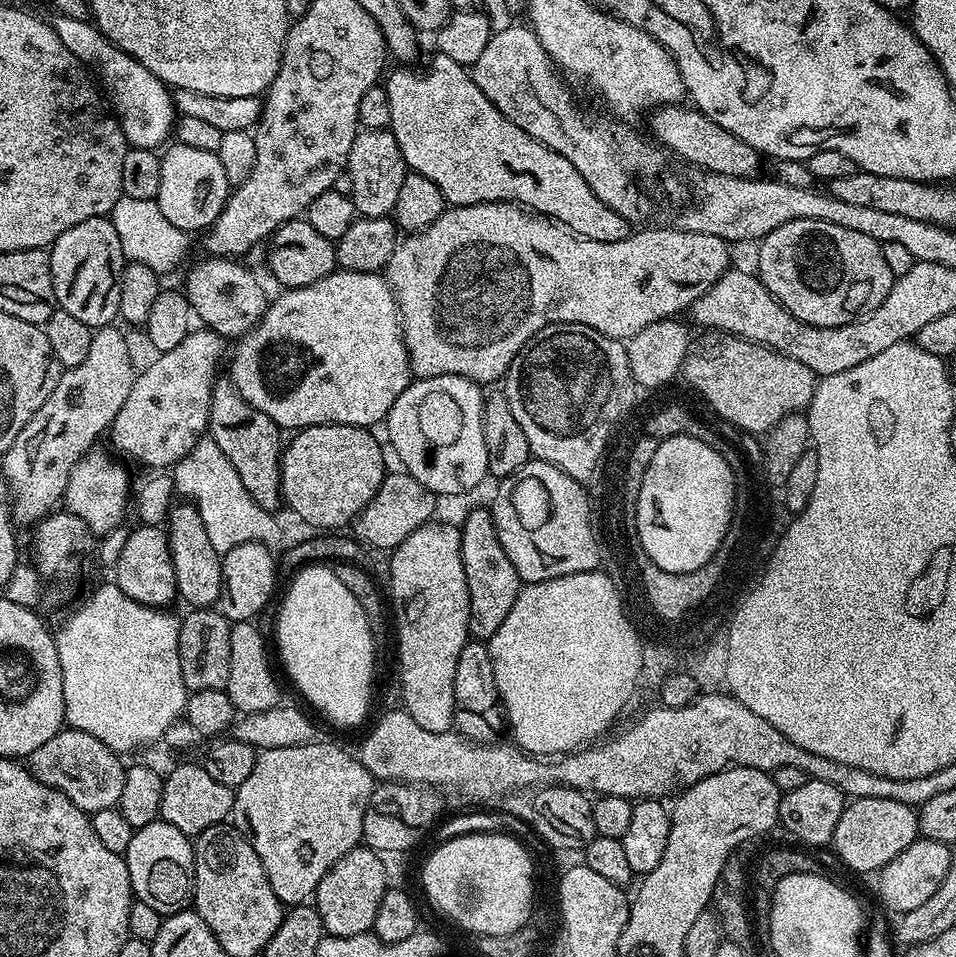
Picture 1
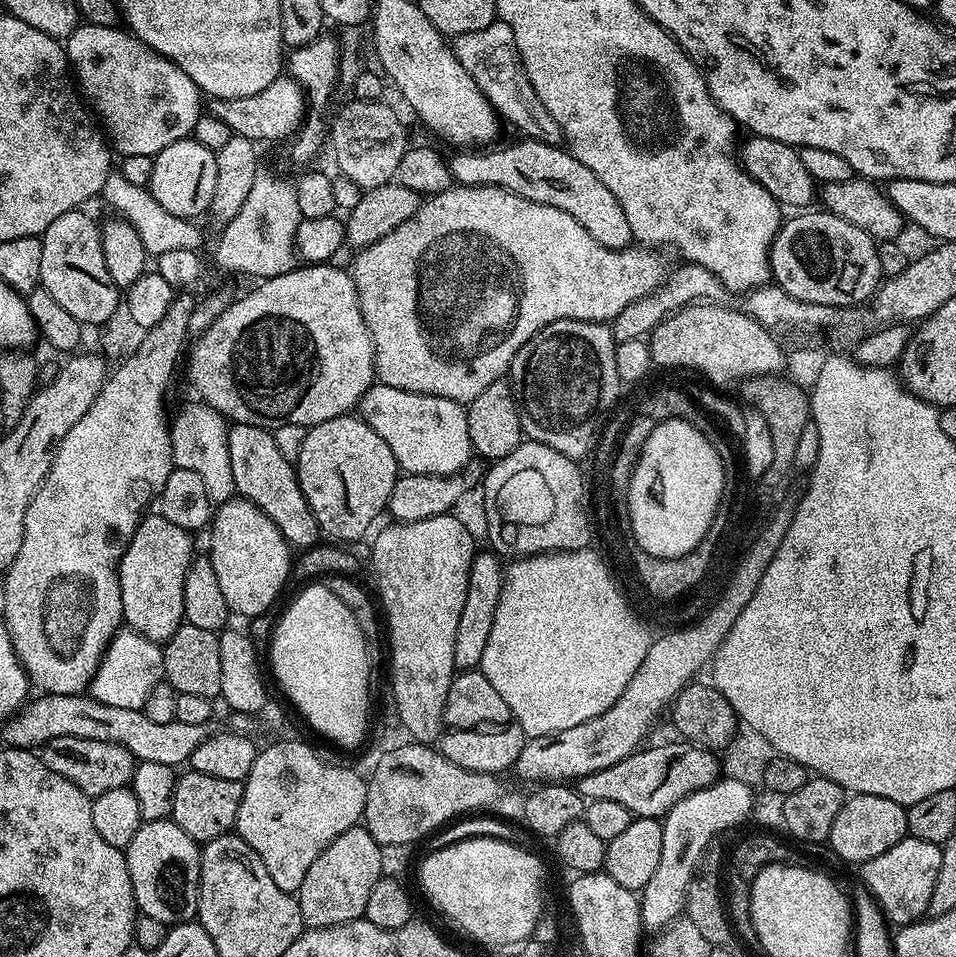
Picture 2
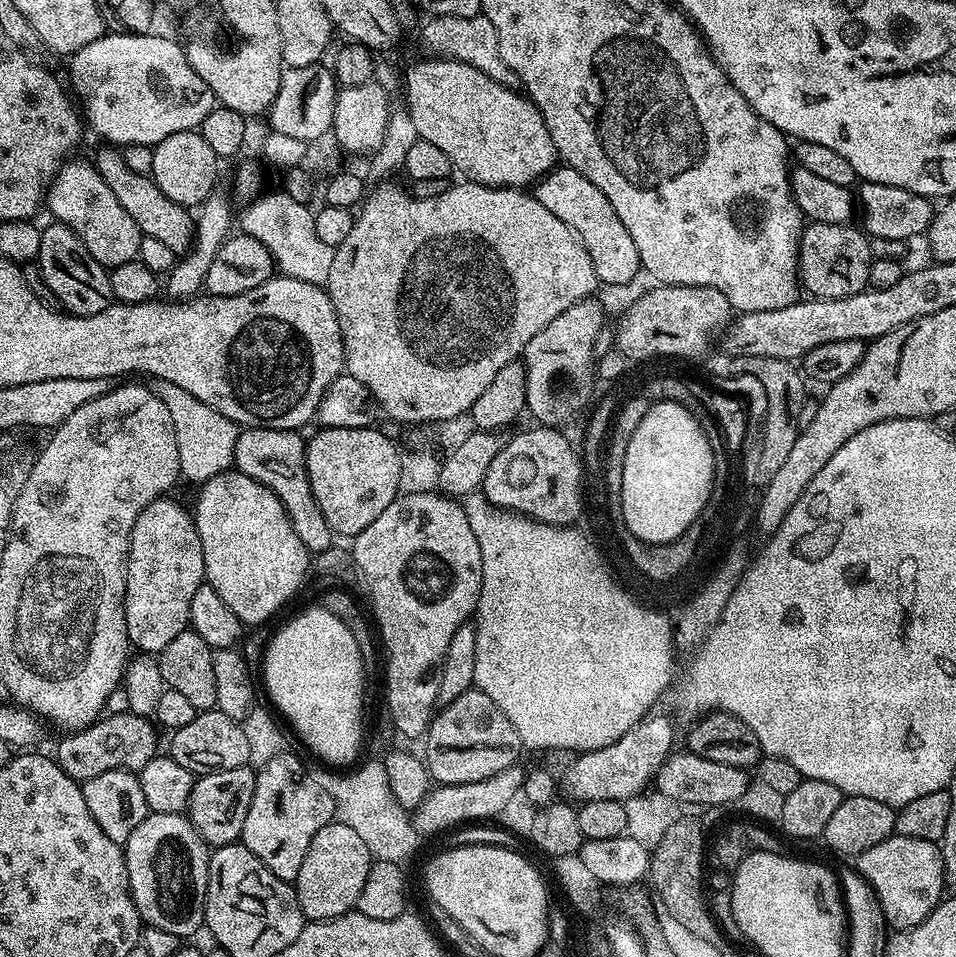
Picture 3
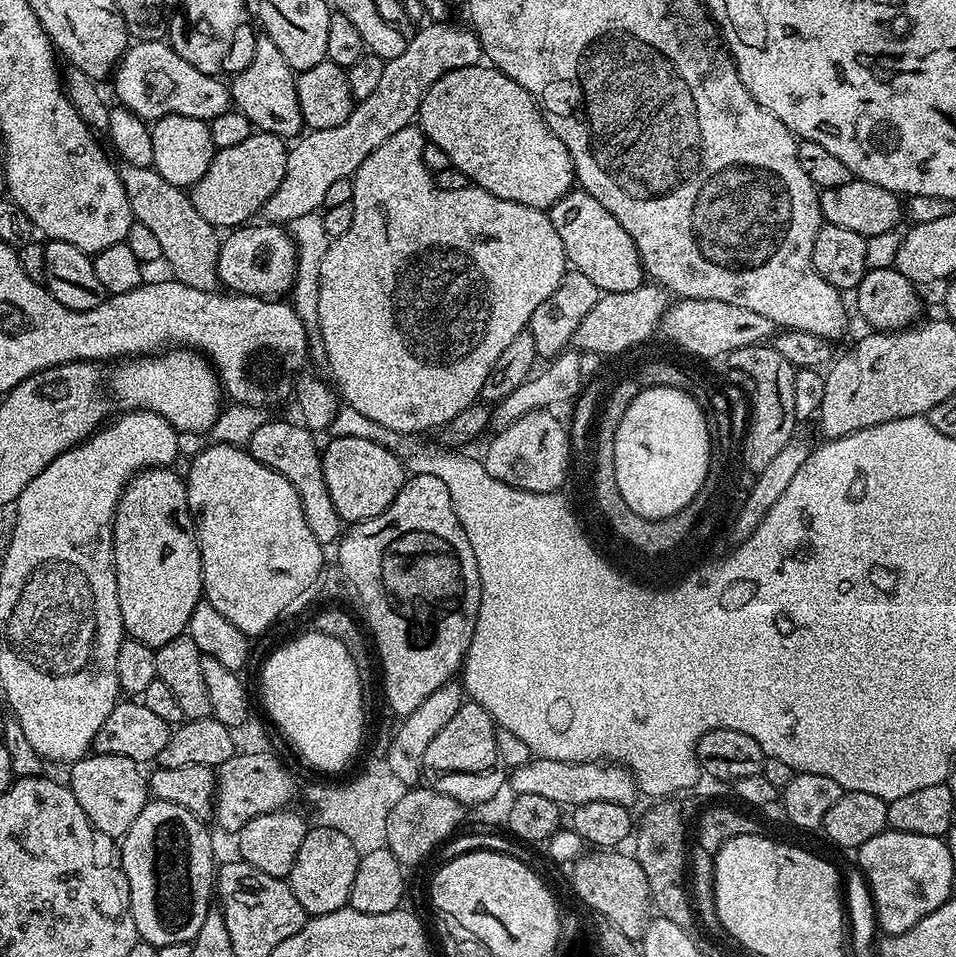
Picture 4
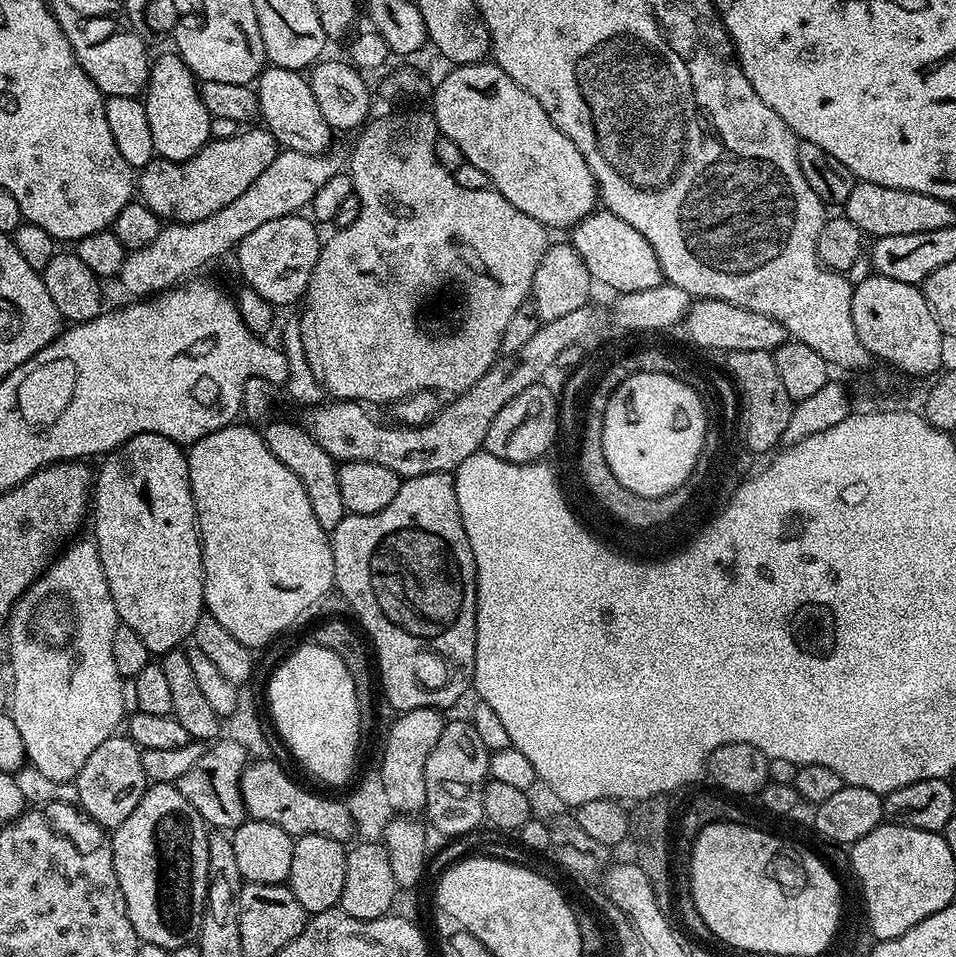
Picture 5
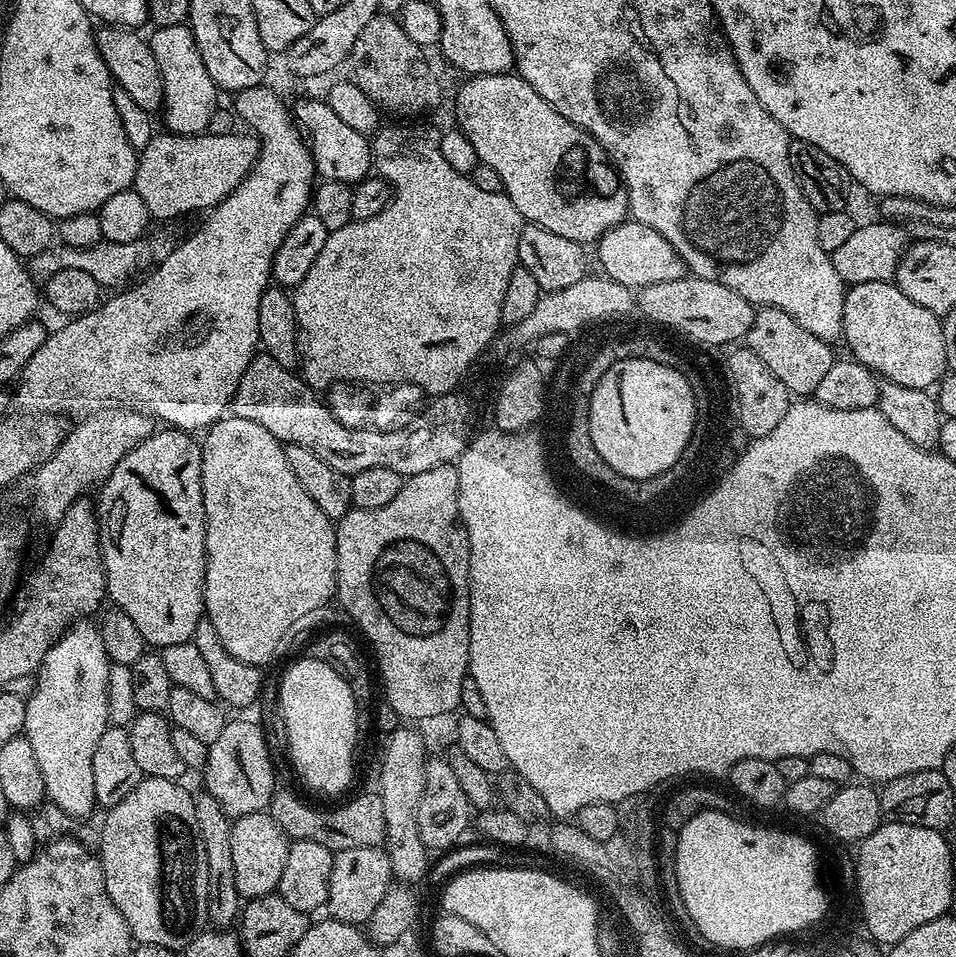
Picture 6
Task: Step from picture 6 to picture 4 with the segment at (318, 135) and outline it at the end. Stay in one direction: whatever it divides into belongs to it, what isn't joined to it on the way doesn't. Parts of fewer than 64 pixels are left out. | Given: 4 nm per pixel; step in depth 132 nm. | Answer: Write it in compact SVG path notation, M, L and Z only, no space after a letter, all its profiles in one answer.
M263 34L257 35L256 49L252 61L230 80L230 100L235 111L246 114L246 118L261 132L269 132L281 138L296 138L305 127L302 110L298 106L296 89L297 73L282 58L278 46Z

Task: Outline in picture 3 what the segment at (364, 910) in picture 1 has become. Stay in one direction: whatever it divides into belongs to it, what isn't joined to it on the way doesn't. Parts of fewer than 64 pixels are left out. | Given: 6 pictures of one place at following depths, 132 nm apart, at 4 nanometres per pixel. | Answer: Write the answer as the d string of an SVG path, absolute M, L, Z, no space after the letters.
M333 822L322 826L318 834L314 834L314 842L310 842L310 850L306 850L306 858L302 858L302 866L294 881L298 906L302 906L305 921L319 922L321 920L336 920L347 912L353 911L362 894L362 886L366 882L366 874L370 874L374 859L357 831L349 826Z

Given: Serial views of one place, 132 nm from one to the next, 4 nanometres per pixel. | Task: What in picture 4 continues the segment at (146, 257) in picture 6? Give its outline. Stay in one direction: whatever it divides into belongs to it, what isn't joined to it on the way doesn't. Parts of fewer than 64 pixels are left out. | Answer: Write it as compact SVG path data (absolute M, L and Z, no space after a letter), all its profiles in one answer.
M428 22L425 23L425 28L417 27L410 38L410 46L406 46L406 50L398 54L398 58L384 61L382 78L379 79L378 86L371 91L369 97L359 101L353 107L346 122L333 128L313 128L305 131L289 147L286 174L282 174L282 186L278 186L274 194L270 194L270 198L264 203L262 209L263 219L267 223L287 226L294 218L302 218L302 214L310 214L323 209L326 190L335 181L355 176L358 166L362 166L362 162L366 162L366 158L374 154L374 150L378 150L378 146L382 146L382 142L386 142L390 134L398 134L398 130L402 130L407 124L417 119L422 98L428 93L430 86L438 82L438 78L442 78L447 72L462 70L481 63L480 40L475 32L471 27L459 28L458 25L452 23Z

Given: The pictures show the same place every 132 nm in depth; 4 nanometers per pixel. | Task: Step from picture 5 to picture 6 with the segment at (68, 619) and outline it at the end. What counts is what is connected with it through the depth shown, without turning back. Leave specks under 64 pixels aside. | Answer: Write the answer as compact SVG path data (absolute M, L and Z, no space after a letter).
M77 622L56 639L54 646L40 663L39 672L34 676L34 687L26 700L26 718L23 735L27 736L30 747L38 757L38 770L42 770L45 797L51 803L62 806L66 814L88 818L98 805L94 794L94 750L102 734L110 726L108 707L108 675L113 665L102 646L102 634L92 622Z

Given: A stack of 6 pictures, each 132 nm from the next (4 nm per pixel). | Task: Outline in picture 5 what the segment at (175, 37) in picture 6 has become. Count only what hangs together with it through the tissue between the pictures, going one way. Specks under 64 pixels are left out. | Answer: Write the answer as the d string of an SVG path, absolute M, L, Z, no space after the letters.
M175 51L164 52L160 57L153 59L148 74L148 87L142 96L146 119L150 121L150 134L154 138L154 150L161 160L172 160L177 164L183 160L194 158L198 150L204 147L212 139L210 134L210 122L212 113L206 110L206 102L200 97L200 84L192 71L186 66L186 62Z

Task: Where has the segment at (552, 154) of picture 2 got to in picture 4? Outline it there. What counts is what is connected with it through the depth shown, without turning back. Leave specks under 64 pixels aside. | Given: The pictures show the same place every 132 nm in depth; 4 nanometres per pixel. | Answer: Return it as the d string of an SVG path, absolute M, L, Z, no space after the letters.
M573 190L547 209L547 213L550 222L554 222L554 230L558 230L558 238L562 238L569 265L575 271L586 274L586 278L590 278L590 282L594 282L594 286L598 286L601 293L638 290L638 286L645 283L644 264L640 261L640 255L634 246L634 238L630 238L630 234L622 230L622 222L618 222L618 218L614 218L614 214L610 214L610 210L606 210L606 206L598 202L598 198L583 190Z

